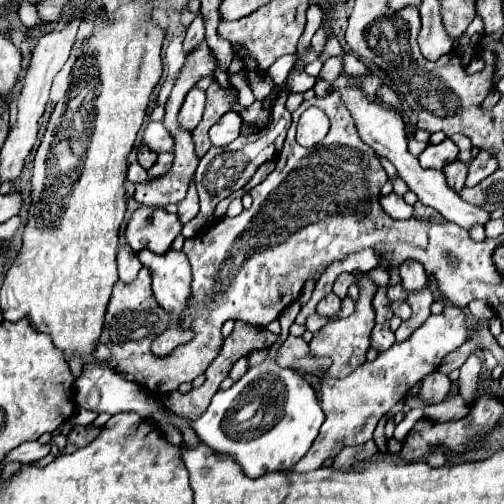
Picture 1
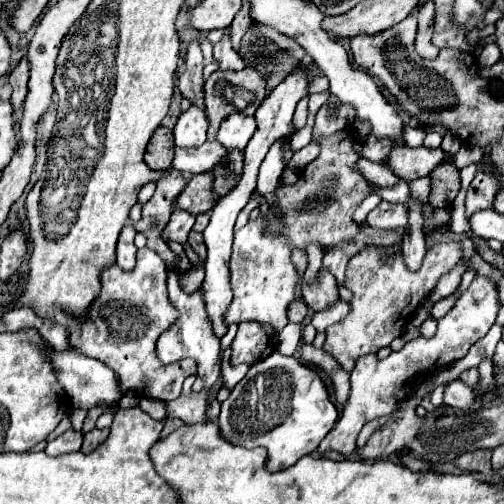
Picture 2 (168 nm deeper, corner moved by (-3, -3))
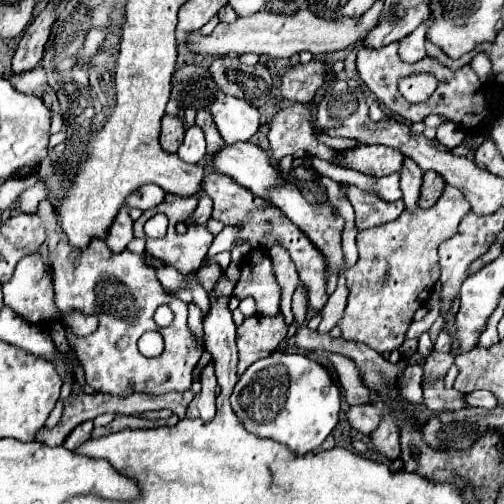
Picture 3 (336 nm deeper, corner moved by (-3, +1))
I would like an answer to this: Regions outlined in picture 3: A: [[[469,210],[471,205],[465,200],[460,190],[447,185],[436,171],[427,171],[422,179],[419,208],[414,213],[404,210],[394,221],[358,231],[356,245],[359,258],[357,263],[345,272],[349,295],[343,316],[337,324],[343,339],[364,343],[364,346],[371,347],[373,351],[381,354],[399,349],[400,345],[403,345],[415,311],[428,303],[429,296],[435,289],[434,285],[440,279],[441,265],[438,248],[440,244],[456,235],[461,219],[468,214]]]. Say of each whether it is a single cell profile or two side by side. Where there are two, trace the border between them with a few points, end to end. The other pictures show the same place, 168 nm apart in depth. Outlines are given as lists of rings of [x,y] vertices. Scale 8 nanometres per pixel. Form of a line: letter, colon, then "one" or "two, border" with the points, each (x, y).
A: two, border (447, 185), (434, 204), (428, 208), (419, 208)

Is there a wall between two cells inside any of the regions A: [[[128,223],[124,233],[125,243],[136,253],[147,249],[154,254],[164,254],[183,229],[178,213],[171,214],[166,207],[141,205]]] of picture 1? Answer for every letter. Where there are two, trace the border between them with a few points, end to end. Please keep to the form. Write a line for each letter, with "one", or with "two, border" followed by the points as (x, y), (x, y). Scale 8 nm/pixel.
A: one

